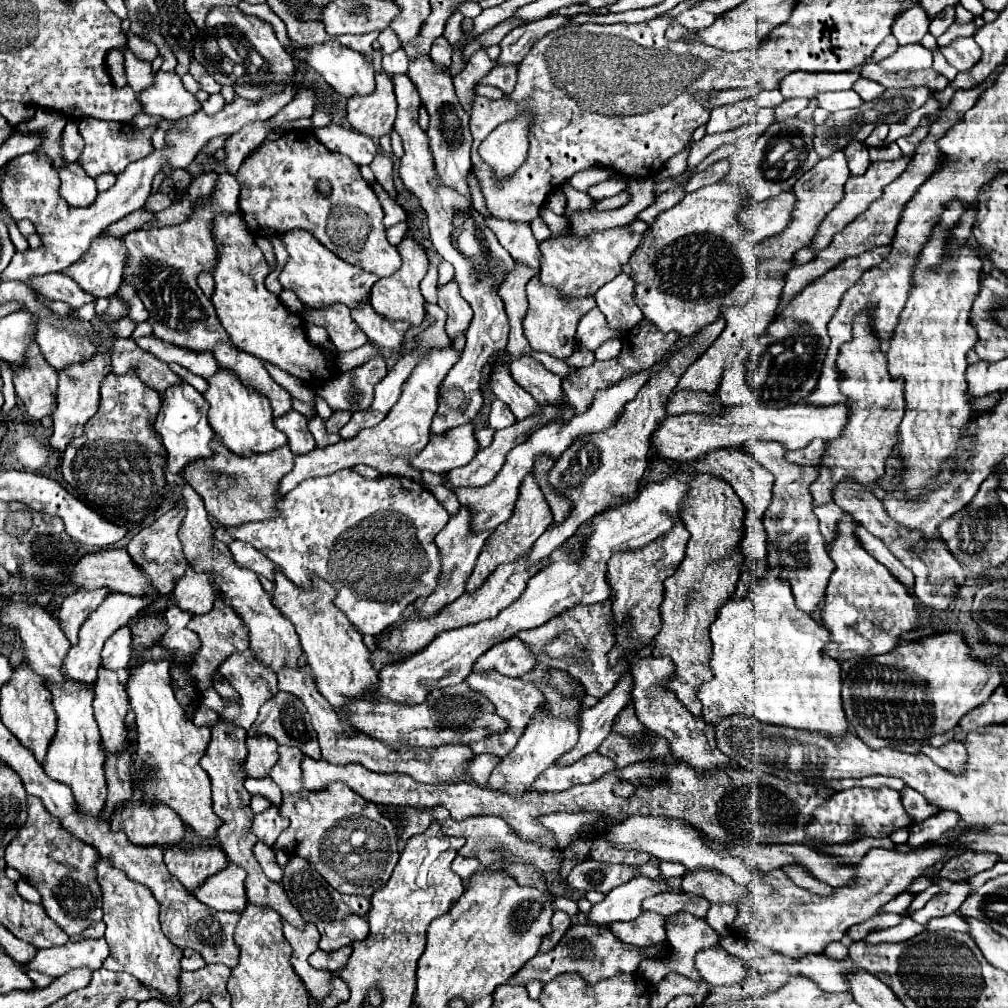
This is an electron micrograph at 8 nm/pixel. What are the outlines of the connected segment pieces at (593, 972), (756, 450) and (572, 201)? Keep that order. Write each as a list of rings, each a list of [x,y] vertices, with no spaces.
[[[571,925],[569,931],[563,935],[563,939],[547,953],[537,953],[525,967],[515,975],[515,981],[525,985],[525,981],[537,979],[541,983],[549,983],[561,973],[579,973],[587,985],[597,983],[599,979],[609,979],[615,975],[631,975],[637,971],[639,963],[645,959],[641,947],[633,947],[607,927],[607,925]]]
[[[753,439],[743,445],[743,449],[753,455],[753,459],[773,473],[775,485],[773,485],[773,501],[771,507],[765,511],[765,525],[775,525],[777,531],[777,547],[779,547],[779,563],[781,563],[781,575],[791,583],[795,603],[799,609],[813,613],[817,605],[825,597],[825,587],[829,583],[829,577],[835,569],[831,557],[827,555],[827,543],[825,537],[819,531],[819,521],[813,513],[813,495],[811,495],[811,483],[817,481],[819,469],[813,465],[797,465],[789,463],[785,459],[787,449],[777,441],[761,441]]]
[[[563,185],[561,189],[563,189],[565,197],[567,197],[567,207],[565,207],[565,217],[567,217],[567,221],[571,221],[573,213],[579,213],[579,211],[583,213],[583,211],[593,211],[593,209],[597,209],[597,207],[595,207],[595,201],[593,201],[587,193],[575,191],[575,189],[569,187],[569,185]]]

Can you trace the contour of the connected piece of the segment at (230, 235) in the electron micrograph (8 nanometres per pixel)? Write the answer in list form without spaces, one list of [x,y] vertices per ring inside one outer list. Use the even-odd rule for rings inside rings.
[[[217,213],[211,221],[211,231],[217,247],[217,263],[213,267],[215,291],[211,303],[235,347],[245,353],[269,361],[279,369],[307,381],[311,387],[323,385],[335,377],[335,359],[323,357],[321,349],[309,343],[303,319],[283,307],[279,297],[265,289],[263,281],[269,275],[269,263],[255,245],[243,217],[239,213]]]

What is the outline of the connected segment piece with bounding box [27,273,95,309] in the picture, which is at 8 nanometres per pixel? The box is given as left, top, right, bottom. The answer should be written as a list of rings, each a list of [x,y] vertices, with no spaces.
[[[47,273],[47,275],[37,275],[27,281],[31,289],[41,293],[49,301],[65,301],[73,309],[79,309],[81,305],[95,301],[91,295],[87,295],[73,279],[67,279],[63,273]]]

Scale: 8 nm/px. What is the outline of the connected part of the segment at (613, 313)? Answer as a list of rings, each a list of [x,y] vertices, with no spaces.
[[[625,273],[607,281],[595,293],[595,301],[609,327],[615,331],[629,331],[643,317],[641,309],[635,305],[635,283]]]

